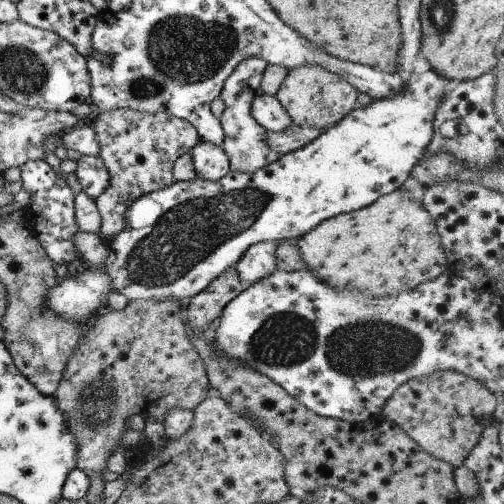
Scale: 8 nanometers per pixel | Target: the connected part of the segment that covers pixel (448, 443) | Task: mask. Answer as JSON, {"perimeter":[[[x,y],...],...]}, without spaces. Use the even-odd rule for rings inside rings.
{"perimeter":[[[437,370],[437,372],[431,372],[429,376],[413,378],[413,380],[407,380],[403,384],[399,384],[395,388],[395,392],[385,400],[385,404],[381,408],[381,418],[399,426],[402,432],[405,432],[427,454],[434,456],[435,459],[447,462],[453,468],[461,466],[463,460],[469,454],[469,450],[479,440],[481,431],[495,422],[492,414],[497,402],[498,396],[489,392],[473,378],[469,378],[461,372],[455,372],[455,370]]]}

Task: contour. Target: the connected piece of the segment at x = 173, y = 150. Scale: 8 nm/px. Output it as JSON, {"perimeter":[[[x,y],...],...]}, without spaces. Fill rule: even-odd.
{"perimeter":[[[110,110],[101,112],[93,122],[95,140],[99,144],[98,157],[101,158],[109,175],[109,186],[102,192],[96,201],[97,212],[100,216],[99,240],[105,244],[105,240],[116,238],[117,234],[125,228],[125,207],[144,194],[161,190],[174,183],[172,174],[173,162],[178,156],[188,153],[197,142],[199,134],[192,124],[180,118],[163,113],[149,114],[135,112],[134,110]]]}

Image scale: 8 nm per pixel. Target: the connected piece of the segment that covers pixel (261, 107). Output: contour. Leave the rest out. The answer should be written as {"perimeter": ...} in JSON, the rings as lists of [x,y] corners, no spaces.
{"perimeter":[[[260,92],[253,98],[249,114],[261,128],[269,132],[283,132],[289,124],[292,124],[279,101]]]}

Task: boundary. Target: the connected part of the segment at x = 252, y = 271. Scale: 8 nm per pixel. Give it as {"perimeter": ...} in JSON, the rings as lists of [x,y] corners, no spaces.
{"perimeter":[[[271,240],[251,244],[251,247],[247,248],[243,252],[243,256],[235,263],[234,268],[239,280],[253,284],[253,282],[269,276],[277,268],[275,252],[276,243]]]}

